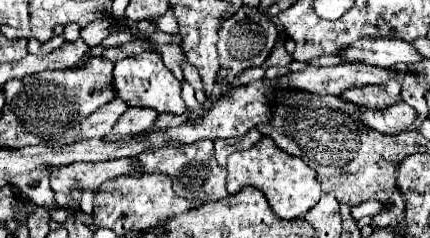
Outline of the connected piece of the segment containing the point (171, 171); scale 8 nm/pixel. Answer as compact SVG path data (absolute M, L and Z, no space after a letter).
M199 140L191 144L179 144L179 146L161 146L151 152L141 152L135 156L139 160L139 170L147 174L169 174L173 182L173 192L177 196L183 196L187 200L201 200L201 202L217 202L227 196L225 188L225 176L227 172L217 166L215 152L213 152L213 140Z

